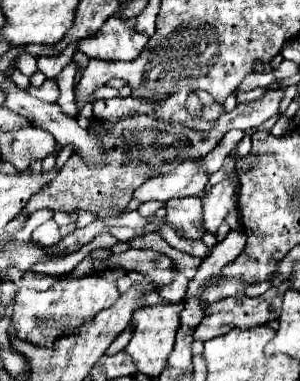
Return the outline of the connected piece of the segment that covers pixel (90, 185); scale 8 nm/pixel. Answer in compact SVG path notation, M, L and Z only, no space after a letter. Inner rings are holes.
M268 91L262 99L250 101L250 103L238 103L230 113L224 113L208 133L190 131L178 123L164 123L150 117L134 117L128 121L120 121L116 125L104 125L110 135L98 137L108 153L108 161L104 165L86 165L78 155L72 155L68 163L60 169L58 177L46 185L42 191L38 191L26 207L20 211L20 215L28 217L38 209L52 209L52 211L74 211L74 209L86 209L92 211L98 217L112 217L116 211L122 211L136 187L140 187L148 177L160 175L160 167L170 161L184 161L190 157L200 157L210 153L216 143L230 131L240 129L244 133L250 133L254 127L260 127L270 117L278 115L278 109L282 105L284 91Z

